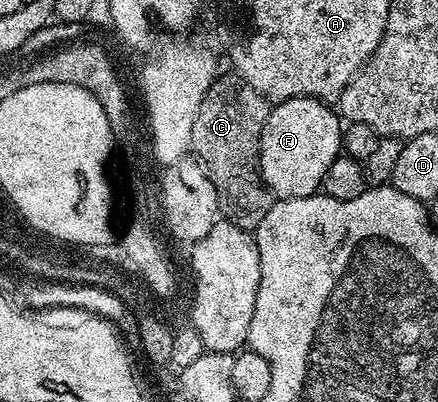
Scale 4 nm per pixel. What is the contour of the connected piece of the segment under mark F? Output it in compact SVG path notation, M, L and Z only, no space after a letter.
M293 97L277 102L264 123L260 139L262 179L271 194L279 198L311 197L319 192L324 171L342 153L343 128L339 114L317 97Z

